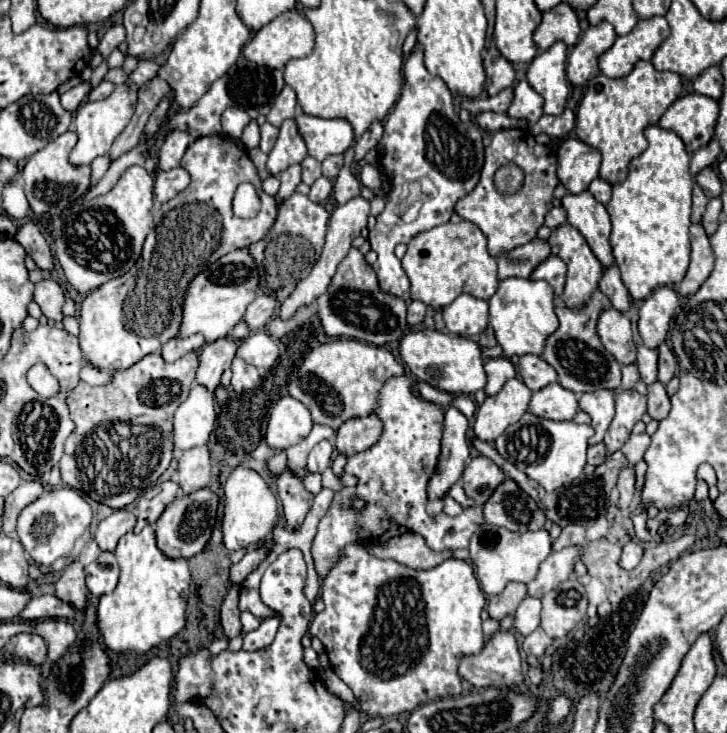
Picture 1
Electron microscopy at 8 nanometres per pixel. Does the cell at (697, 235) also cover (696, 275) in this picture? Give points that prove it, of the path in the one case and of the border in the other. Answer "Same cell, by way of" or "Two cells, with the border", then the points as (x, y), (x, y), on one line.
Same cell, by way of (697, 255)

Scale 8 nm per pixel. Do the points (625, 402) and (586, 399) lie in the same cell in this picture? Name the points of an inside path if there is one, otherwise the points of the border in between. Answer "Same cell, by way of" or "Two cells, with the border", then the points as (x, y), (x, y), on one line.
Two cells, with the border (603, 442), (606, 432), (608, 431), (610, 424), (612, 423), (613, 417), (615, 416), (615, 391)

